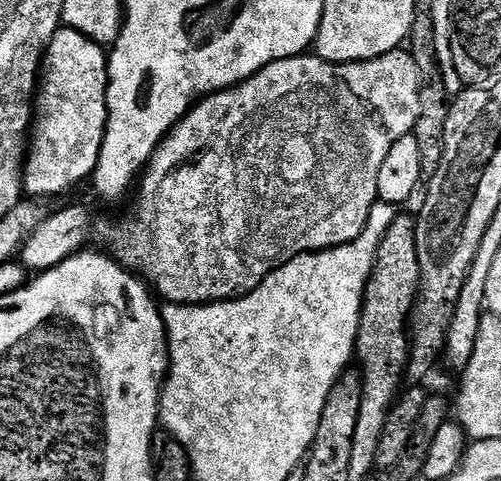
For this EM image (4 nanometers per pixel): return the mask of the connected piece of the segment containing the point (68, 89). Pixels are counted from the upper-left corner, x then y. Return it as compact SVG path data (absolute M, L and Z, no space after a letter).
M63 25L52 36L40 67L40 81L32 103L32 133L28 138L28 153L24 159L22 184L27 195L38 200L50 200L53 194L66 194L73 186L89 179L98 167L102 141L106 135L106 121L110 113L106 107L106 89L110 86L110 63L101 45L78 30Z

